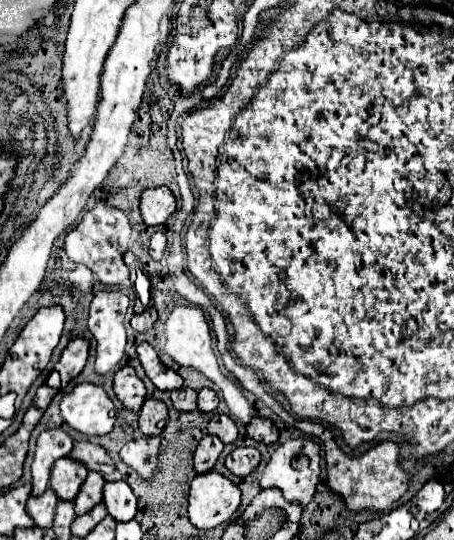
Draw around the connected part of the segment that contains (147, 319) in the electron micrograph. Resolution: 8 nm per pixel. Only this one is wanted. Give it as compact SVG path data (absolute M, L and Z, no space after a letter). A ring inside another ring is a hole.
M147 307L145 313L141 313L141 315L133 315L133 319L131 319L131 327L133 327L135 331L143 333L143 331L147 331L147 329L155 323L155 319L157 319L157 309L155 309L155 307Z

